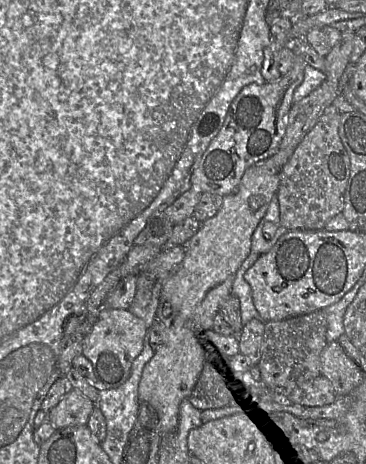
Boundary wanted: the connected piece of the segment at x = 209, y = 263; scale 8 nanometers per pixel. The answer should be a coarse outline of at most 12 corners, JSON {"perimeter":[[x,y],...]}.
{"perimeter":[[257,162],[183,245],[139,402],[176,432],[212,327],[278,191]]}

